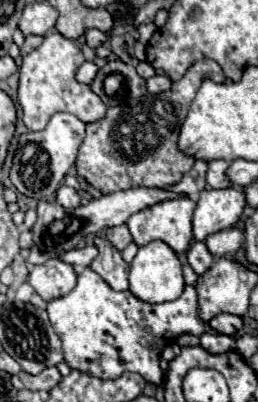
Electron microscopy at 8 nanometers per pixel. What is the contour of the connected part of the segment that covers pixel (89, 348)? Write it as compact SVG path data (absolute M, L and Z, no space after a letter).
M84 268L78 274L76 288L56 300L48 302L48 316L54 332L62 340L64 362L86 374L108 380L118 378L124 372L140 374L146 382L156 386L162 384L160 352L180 334L190 332L202 336L206 332L206 322L198 314L198 296L194 286L186 286L182 296L164 302L148 304L138 300L130 290L112 290L94 270Z

